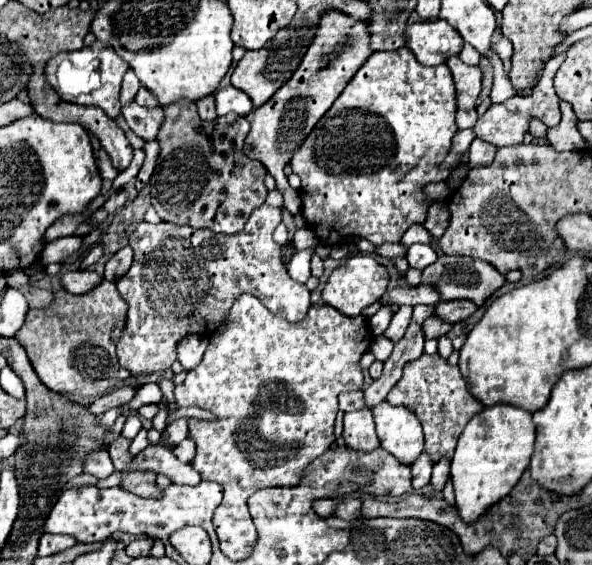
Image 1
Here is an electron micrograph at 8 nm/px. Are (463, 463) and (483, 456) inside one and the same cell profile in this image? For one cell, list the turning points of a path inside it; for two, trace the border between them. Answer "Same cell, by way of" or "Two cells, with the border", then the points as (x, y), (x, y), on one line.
Same cell, by way of (473, 459)

